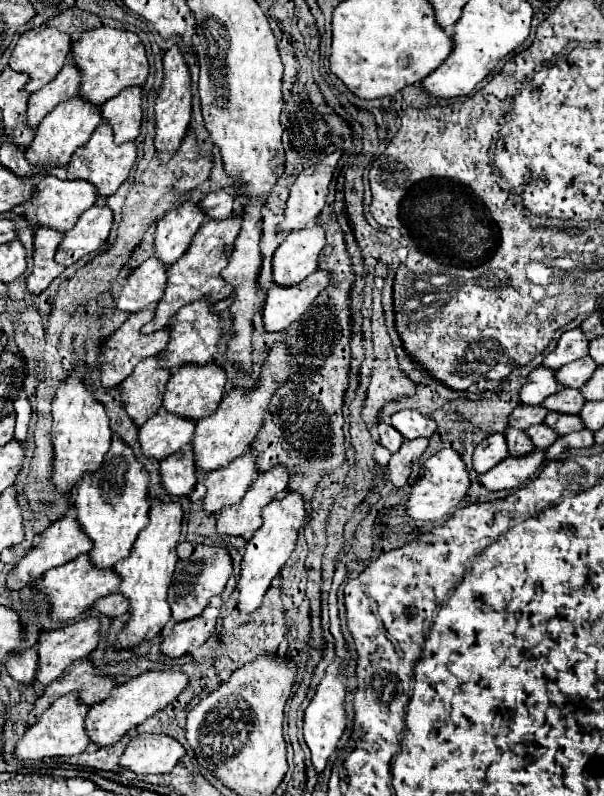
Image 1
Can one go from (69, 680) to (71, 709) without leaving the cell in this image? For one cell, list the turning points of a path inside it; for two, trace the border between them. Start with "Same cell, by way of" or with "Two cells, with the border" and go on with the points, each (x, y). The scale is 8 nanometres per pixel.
Two cells, with the border (29, 727), (39, 721), (39, 718), (48, 711), (49, 706), (55, 700), (71, 692), (76, 692), (77, 700), (90, 707)

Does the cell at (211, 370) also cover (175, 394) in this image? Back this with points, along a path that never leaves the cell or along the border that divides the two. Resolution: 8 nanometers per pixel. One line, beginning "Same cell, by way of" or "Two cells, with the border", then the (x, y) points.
Same cell, by way of (186, 381), (182, 388)

